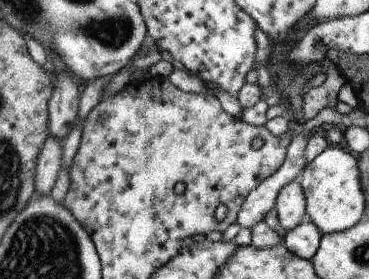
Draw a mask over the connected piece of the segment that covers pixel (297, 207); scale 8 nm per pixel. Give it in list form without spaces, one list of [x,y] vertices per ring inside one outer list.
[[[298,179],[285,184],[277,193],[274,209],[279,223],[287,230],[297,227],[306,217],[306,197]]]

